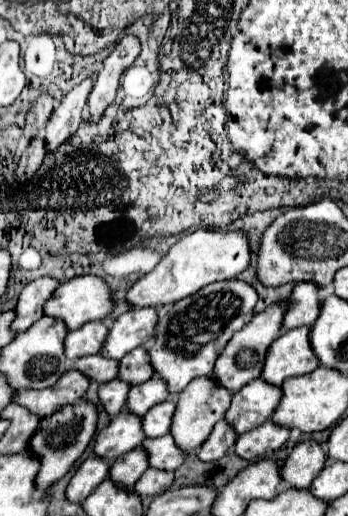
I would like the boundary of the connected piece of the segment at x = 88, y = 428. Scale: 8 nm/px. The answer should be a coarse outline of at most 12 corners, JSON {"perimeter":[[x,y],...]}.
{"perimeter":[[93,402],[41,420],[29,450],[37,488],[61,480],[97,430]]}

